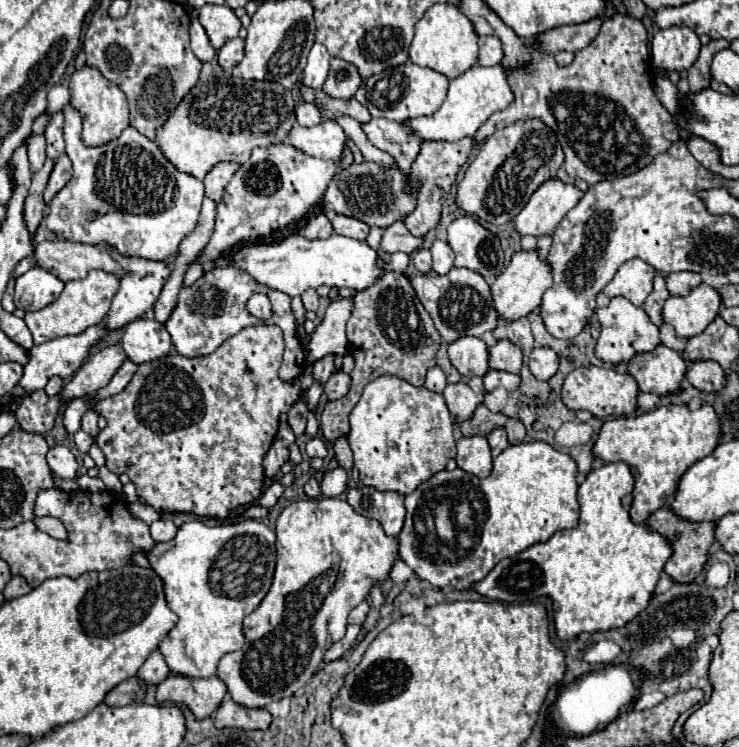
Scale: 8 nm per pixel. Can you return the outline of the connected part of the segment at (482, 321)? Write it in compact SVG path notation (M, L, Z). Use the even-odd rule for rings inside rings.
M451 269L445 275L437 273L425 273L411 277L411 285L423 303L423 307L429 311L437 331L441 333L445 343L451 343L463 335L481 337L487 331L493 331L499 323L497 311L491 307L491 293L485 279L471 271L471 269Z

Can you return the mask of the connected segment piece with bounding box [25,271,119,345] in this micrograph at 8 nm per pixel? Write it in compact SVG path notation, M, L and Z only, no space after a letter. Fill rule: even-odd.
M89 271L85 279L67 281L65 289L53 303L49 303L41 311L33 311L25 315L25 323L33 335L35 345L41 345L57 337L65 337L65 335L79 335L85 329L101 323L109 311L111 299L117 293L117 289L119 289L119 279L105 271Z

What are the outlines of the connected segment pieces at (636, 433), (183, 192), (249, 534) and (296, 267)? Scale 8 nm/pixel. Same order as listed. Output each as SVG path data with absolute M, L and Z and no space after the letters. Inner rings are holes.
M705 403L697 411L691 411L687 405L663 405L659 409L641 413L637 417L619 417L619 419L607 421L599 431L593 453L595 453L595 457L601 457L605 463L623 461L633 469L635 489L633 489L631 519L635 519L635 523L645 523L653 511L657 511L659 507L663 507L667 501L671 501L675 497L683 473L693 463L697 463L703 457L707 457L709 453L713 453L713 449L719 445L719 441L721 441L721 423L711 405Z
M67 103L63 109L63 117L67 155L73 161L75 171L71 181L49 203L49 215L45 219L47 229L67 241L113 247L127 257L143 257L151 261L169 261L171 257L177 257L179 243L189 233L193 233L199 223L203 183L187 173L179 173L163 157L157 143L143 137L133 127L127 127L115 141L109 141L101 147L87 147L81 140L82 118L79 111L71 107L71 103Z
M249 519L235 525L207 527L201 521L183 523L175 539L167 543L155 543L155 551L147 557L153 571L163 581L163 591L169 609L179 617L177 625L161 641L159 651L173 675L209 679L217 671L217 663L223 655L243 647L243 619L257 609L267 595L275 569L275 533L261 521Z
M291 235L283 239L281 243L275 245L249 245L239 249L231 259L231 265L243 267L249 275L255 277L255 281L283 291L291 297L301 295L307 287L347 287L351 291L363 291L375 285L383 269L379 267L379 253L371 249L365 241L341 237L341 235L331 235L329 239L315 239L307 241L301 235Z

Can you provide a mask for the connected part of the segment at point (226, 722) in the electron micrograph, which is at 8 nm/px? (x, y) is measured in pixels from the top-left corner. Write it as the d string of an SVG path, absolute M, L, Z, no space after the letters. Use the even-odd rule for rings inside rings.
M227 699L219 705L213 715L217 729L261 729L265 731L271 725L271 715L267 709L247 709Z

